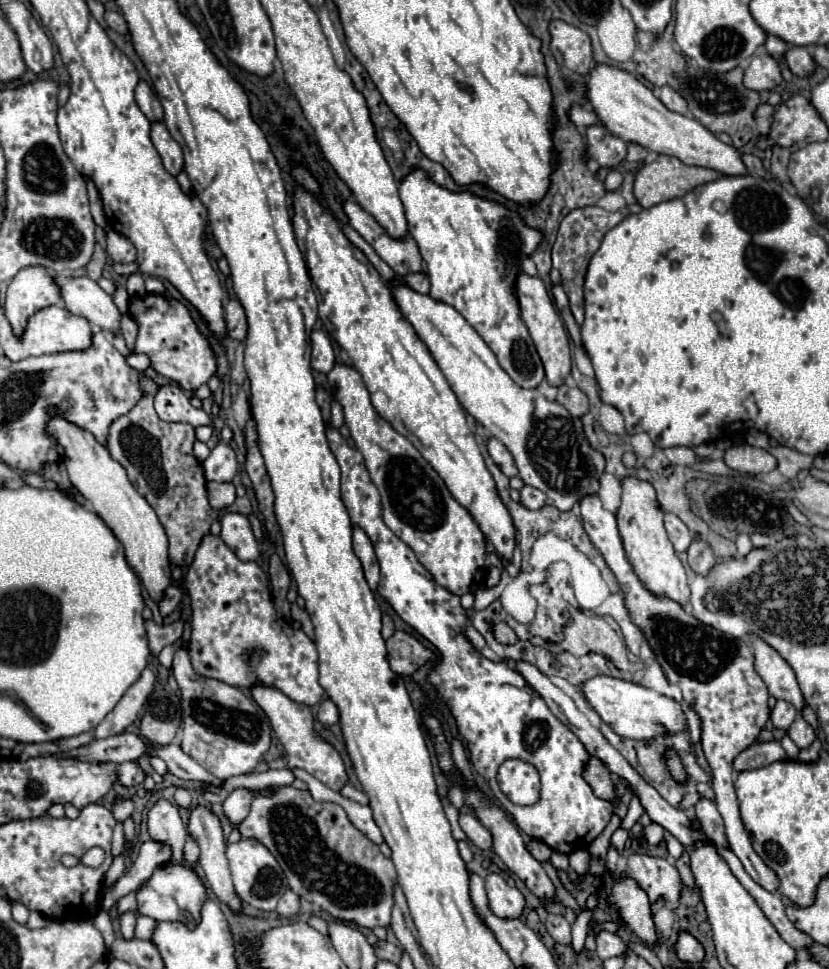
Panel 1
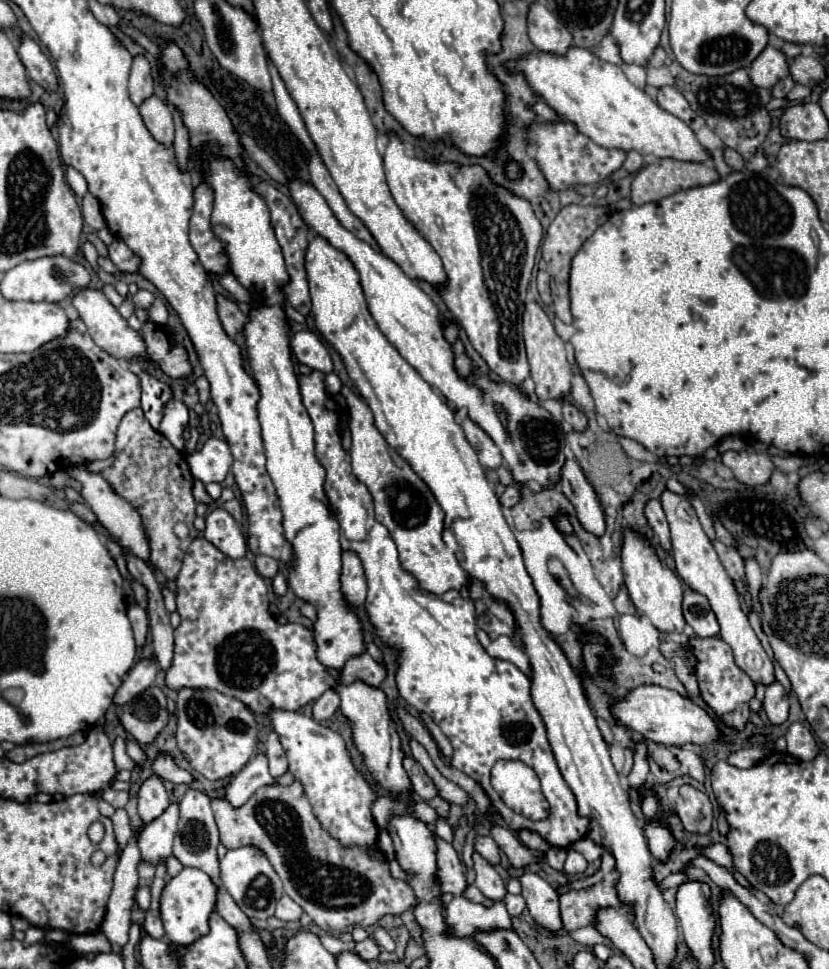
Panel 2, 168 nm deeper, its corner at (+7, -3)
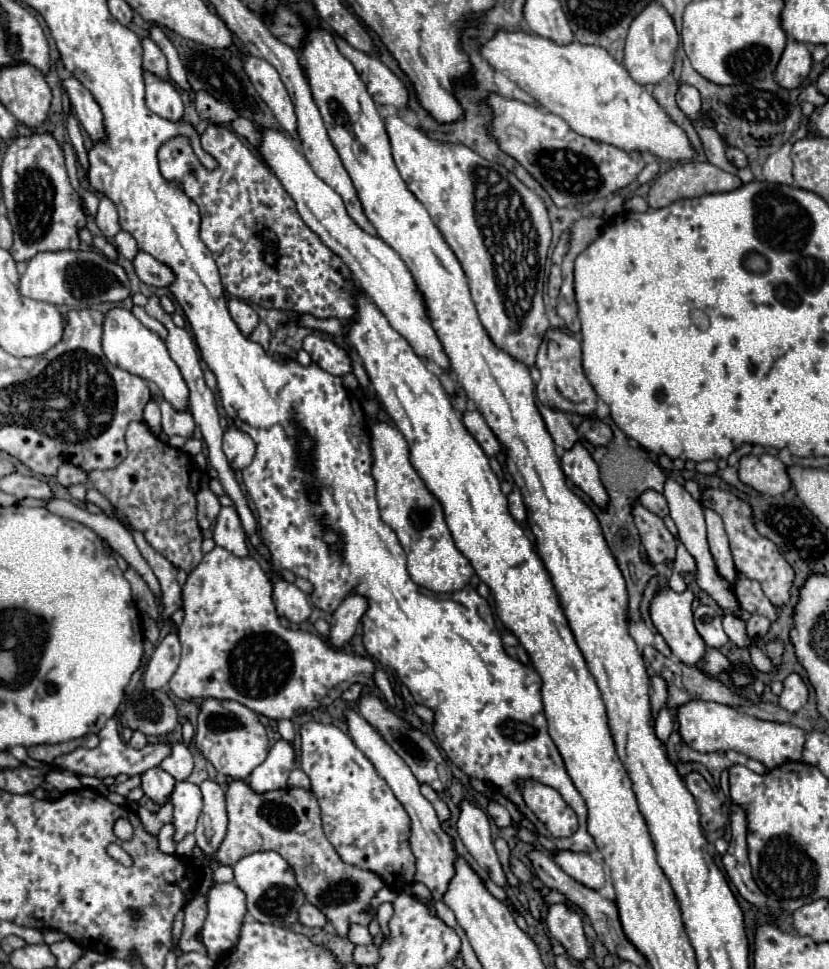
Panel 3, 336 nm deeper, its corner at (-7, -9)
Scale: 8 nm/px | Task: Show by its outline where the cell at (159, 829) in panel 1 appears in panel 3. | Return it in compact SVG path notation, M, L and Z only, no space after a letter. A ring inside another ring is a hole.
M151 768L141 776L141 788L157 806L171 802L171 790L175 790L175 778L161 768Z

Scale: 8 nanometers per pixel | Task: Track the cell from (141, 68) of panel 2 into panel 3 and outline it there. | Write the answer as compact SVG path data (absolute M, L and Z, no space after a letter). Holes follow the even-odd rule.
M151 38L143 40L143 70L149 74L155 74L161 80L169 80L169 70L167 70L167 58L163 52L155 46Z

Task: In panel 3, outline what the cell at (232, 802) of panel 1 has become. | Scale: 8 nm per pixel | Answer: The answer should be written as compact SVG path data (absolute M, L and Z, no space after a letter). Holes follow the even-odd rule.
M277 740L269 750L267 760L251 772L249 776L251 790L255 790L257 794L265 794L271 790L287 788L287 778L293 766L295 766L295 752L291 744L285 740Z

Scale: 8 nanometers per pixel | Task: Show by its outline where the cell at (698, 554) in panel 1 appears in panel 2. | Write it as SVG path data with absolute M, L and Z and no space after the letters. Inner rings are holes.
M663 490L661 494L661 506L663 506L663 512L667 516L667 522L669 522L669 530L671 530L671 544L673 544L673 558L675 558L675 564L677 564L677 574L681 576L681 580L695 592L707 596L709 604L711 604L711 610L715 612L717 616L717 622L719 622L719 638L723 642L727 642L733 650L733 656L735 656L735 664L749 674L749 678L755 682L755 684L771 684L775 680L773 676L773 664L769 660L769 656L765 654L759 638L755 636L743 608L741 608L741 602L739 602L739 596L737 596L737 590L733 588L733 580L729 580L729 574L725 572L725 568L721 568L721 562L717 560L717 552L711 544L711 540L707 538L707 534L703 532L699 520L695 514L691 514L687 520L681 520L677 516L677 506L681 504L681 496L679 494L673 494L669 490Z

